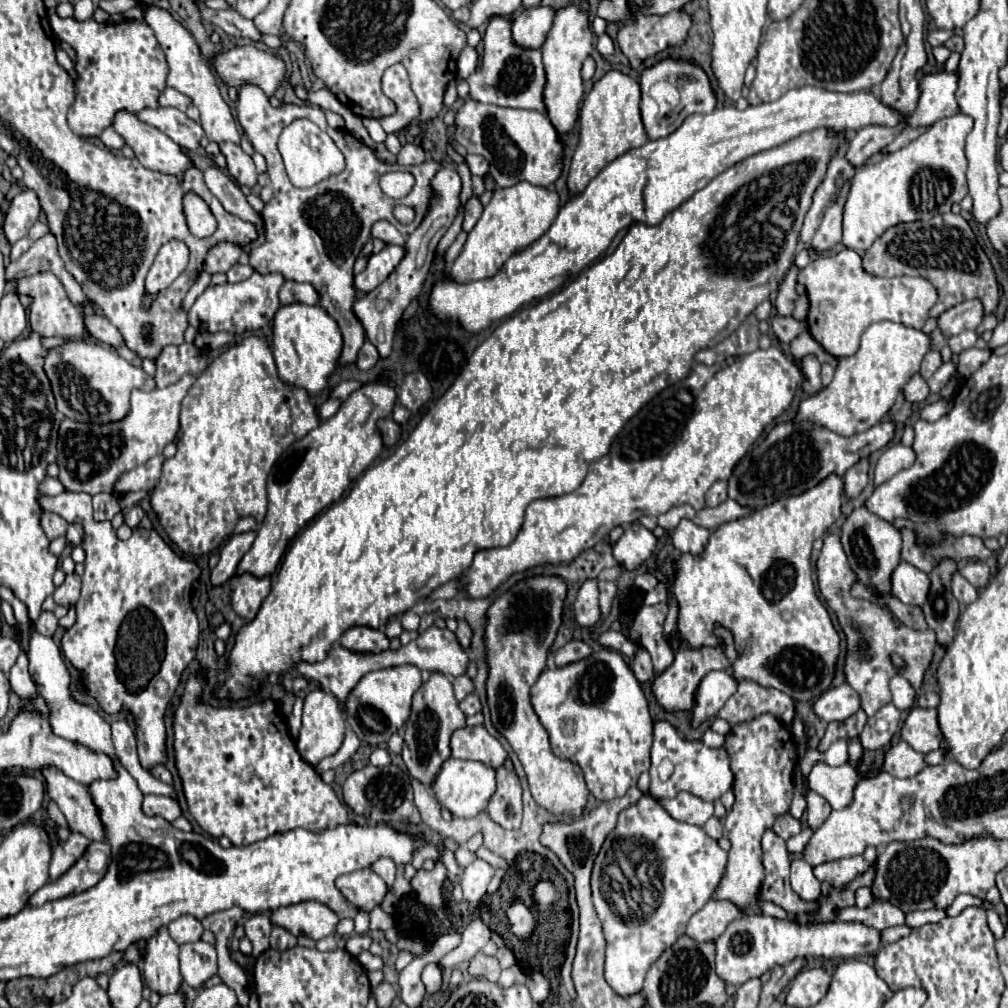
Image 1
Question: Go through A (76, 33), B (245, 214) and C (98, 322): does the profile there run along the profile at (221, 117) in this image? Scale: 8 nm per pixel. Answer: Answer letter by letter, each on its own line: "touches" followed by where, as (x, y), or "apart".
A: touches (161, 49)
B: touches (233, 178)
C: apart

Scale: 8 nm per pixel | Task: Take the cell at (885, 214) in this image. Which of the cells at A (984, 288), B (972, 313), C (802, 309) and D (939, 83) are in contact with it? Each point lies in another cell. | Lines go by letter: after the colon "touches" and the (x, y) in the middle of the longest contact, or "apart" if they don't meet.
A: touches (902, 223)
B: apart
C: apart
D: touches (943, 117)

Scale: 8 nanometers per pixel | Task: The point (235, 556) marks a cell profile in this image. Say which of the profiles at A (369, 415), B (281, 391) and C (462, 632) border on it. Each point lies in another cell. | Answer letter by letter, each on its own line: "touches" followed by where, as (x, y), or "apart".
A: touches (245, 553)
B: touches (225, 542)
C: apart

